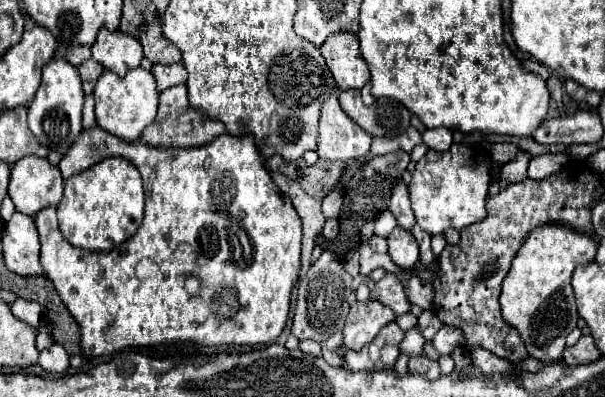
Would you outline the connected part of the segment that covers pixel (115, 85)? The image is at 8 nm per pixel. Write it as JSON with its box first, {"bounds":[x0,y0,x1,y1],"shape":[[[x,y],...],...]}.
{"bounds":[93,67,159,141],"shape":[[[143,67],[131,69],[125,77],[117,77],[111,71],[103,71],[103,77],[99,77],[93,95],[95,95],[97,125],[125,141],[137,141],[141,137],[141,131],[147,125],[151,125],[151,121],[157,115],[157,101],[159,101],[157,83],[153,73]]]}

